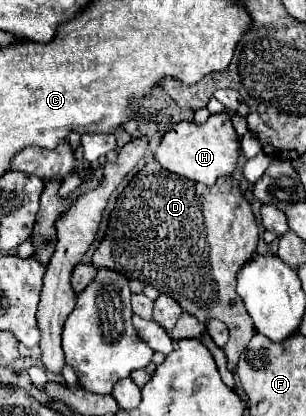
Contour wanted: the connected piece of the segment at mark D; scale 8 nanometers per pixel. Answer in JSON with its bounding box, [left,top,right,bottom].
[92,85,260,373]

